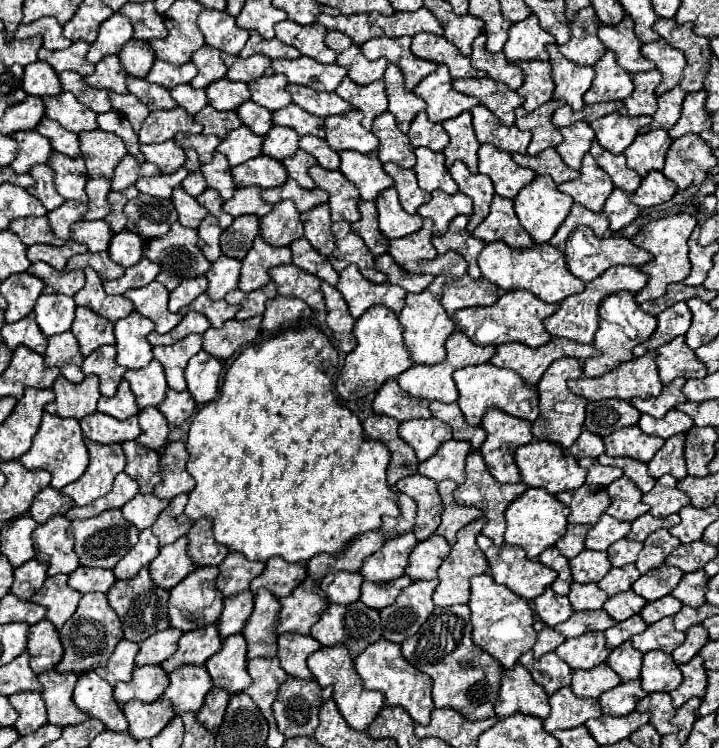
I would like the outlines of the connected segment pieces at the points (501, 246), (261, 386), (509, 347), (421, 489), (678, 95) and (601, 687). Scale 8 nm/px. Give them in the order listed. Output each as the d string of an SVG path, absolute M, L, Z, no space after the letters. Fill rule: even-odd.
M501 240L489 242L483 248L483 252L479 254L479 268L481 268L483 278L489 280L491 284L499 286L501 290L505 290L505 292L529 290L547 304L559 304L567 296L581 292L585 288L585 284L567 270L563 252L559 248L549 246L549 244L535 244L533 248L517 250L517 248L507 246Z
M307 326L301 330L285 330L275 338L269 338L267 342L247 346L241 356L231 364L231 368L225 374L225 382L221 388L219 400L213 400L211 404L205 404L199 408L195 414L185 448L189 452L187 460L187 472L195 478L197 486L195 490L188 494L187 506L183 514L190 521L199 518L209 518L213 524L213 536L219 544L225 544L229 550L245 554L249 560L259 560L265 562L273 556L281 556L287 562L305 562L317 554L339 554L349 540L355 536L377 530L381 524L381 516L399 516L399 504L397 504L397 494L387 486L387 466L389 466L389 450L377 442L377 440L367 440L361 430L361 422L355 414L351 414L345 406L339 406L335 394L333 394L333 374L335 374L335 364L337 364L337 350L329 342L329 338L315 326ZM325 362L331 362L331 368L325 368Z
M553 338L549 344L541 348L529 348L517 342L511 344L501 344L495 352L495 356L489 360L493 366L507 366L513 372L521 376L521 380L529 386L537 384L541 374L549 368L551 362L563 358L563 356L573 356L579 360L597 356L599 352L591 344L577 344L573 340L563 340L563 338Z
M413 474L409 478L403 478L395 484L395 488L407 496L411 496L417 502L417 522L415 522L415 538L427 540L431 534L435 534L439 522L441 522L441 498L437 492L437 484L429 480L427 476Z
M679 86L673 88L673 90L669 90L669 92L665 92L663 96L659 96L657 98L657 102L659 102L657 114L653 116L653 122L647 126L647 130L659 130L659 128L671 130L673 124L681 116L683 98L685 98L685 92Z
M599 664L595 670L575 670L571 690L577 694L577 698L599 698L619 682L621 678L607 664Z

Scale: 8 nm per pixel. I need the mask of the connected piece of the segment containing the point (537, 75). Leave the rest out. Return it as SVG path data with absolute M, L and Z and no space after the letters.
M531 60L531 62L517 62L517 66L525 74L525 82L519 90L519 94L525 98L523 108L527 112L539 108L541 104L549 102L553 98L553 76L551 76L551 64L541 62L541 60Z

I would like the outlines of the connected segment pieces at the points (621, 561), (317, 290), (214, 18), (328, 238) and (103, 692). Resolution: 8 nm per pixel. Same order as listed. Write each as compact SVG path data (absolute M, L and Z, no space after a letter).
M617 540L607 548L609 560L613 566L627 566L637 560L637 554L641 552L643 542L631 542L631 540Z
M293 264L275 266L273 270L269 270L269 276L277 284L277 292L281 296L299 298L315 312L327 310L323 292L321 292L321 280L317 276L311 276L305 270L295 268Z
M205 8L199 14L197 24L205 36L205 42L225 54L237 56L249 38L249 32L239 28L235 18L229 16L227 12L217 12L217 10Z
M327 204L317 206L309 212L301 214L301 222L305 226L305 238L311 242L311 246L323 254L329 256L335 248L335 236L331 234L331 208Z
M83 672L73 692L73 702L89 718L97 718L111 732L125 732L127 718L121 712L121 706L113 700L113 688L107 686L103 678L95 672Z

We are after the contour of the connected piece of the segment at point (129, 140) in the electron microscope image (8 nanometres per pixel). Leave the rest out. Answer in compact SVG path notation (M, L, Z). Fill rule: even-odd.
M109 110L109 112L103 112L103 114L97 114L97 124L99 124L101 130L113 132L113 134L117 134L119 138L123 138L129 154L133 154L135 158L143 156L143 152L139 150L137 134L133 132L133 128L131 128L131 124L127 122L127 118L123 118L119 112Z

